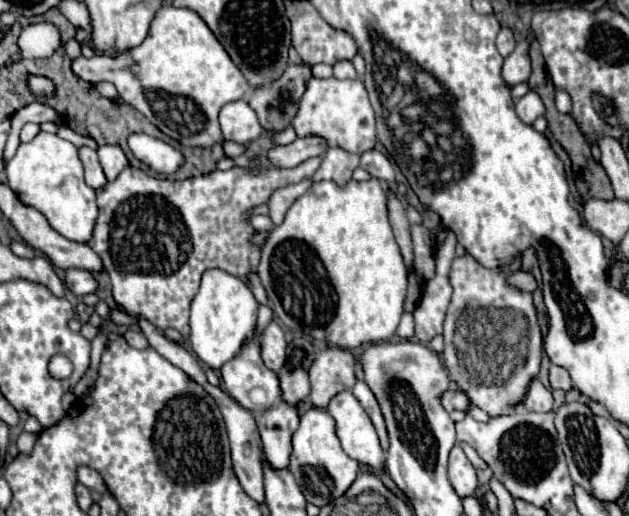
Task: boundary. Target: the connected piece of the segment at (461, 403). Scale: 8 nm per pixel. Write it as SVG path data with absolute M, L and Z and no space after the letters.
M447 390L439 398L441 398L441 404L443 404L443 408L447 412L453 412L453 410L465 410L467 412L469 400L467 400L467 396L463 392L459 392L459 390Z

